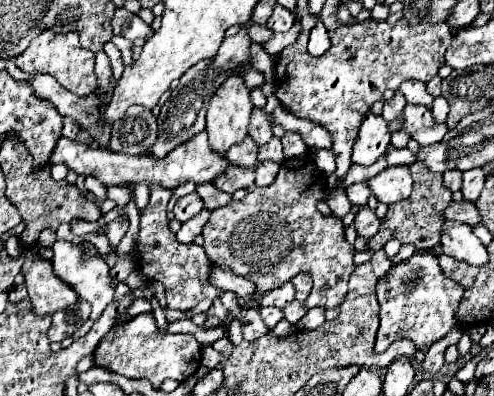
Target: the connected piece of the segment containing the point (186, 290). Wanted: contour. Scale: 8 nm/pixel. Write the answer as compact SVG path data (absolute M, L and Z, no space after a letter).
M151 186L151 200L149 200L149 206L145 208L145 212L141 214L141 232L139 232L139 240L137 240L137 246L135 246L135 252L137 252L137 258L139 258L139 270L149 280L161 282L165 286L165 298L167 298L169 308L191 310L201 300L211 298L213 306L207 312L209 318L205 322L205 328L217 328L217 326L223 326L223 320L231 322L233 318L241 316L245 340L247 342L259 340L261 336L265 336L269 332L269 328L265 326L259 310L239 308L235 294L211 286L209 280L207 280L207 272L211 270L211 260L207 260L205 250L197 244L179 244L175 234L169 230L167 202L171 200L171 196L173 196L171 190L161 188L161 186Z

